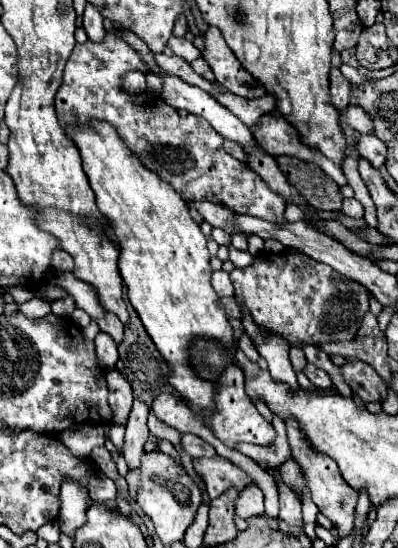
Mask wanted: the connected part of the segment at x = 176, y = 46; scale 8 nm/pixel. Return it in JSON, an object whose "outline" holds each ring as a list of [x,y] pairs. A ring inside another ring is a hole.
{"outline":[[[172,36],[172,38],[168,40],[168,46],[170,46],[170,50],[172,50],[176,56],[184,58],[186,62],[192,62],[192,60],[196,60],[196,58],[200,56],[200,50],[198,50],[192,42],[188,42],[186,38],[176,38],[176,36]]]}

